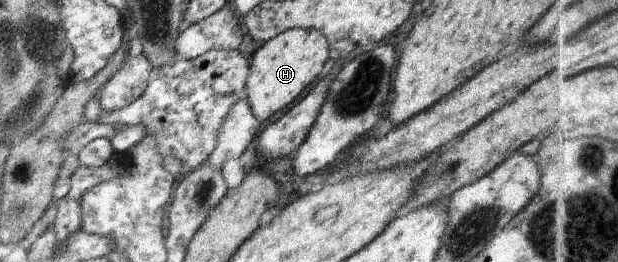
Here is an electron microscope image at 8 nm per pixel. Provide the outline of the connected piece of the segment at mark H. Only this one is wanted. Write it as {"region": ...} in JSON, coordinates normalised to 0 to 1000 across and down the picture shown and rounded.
{"region":[[[468,111],[434,153],[409,206],[396,317],[396,374],[417,462],[426,466],[477,389],[487,351],[519,282],[534,183],[515,115]]]}

